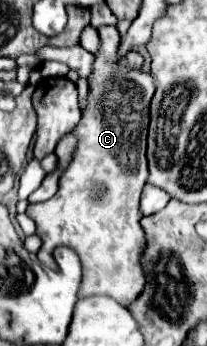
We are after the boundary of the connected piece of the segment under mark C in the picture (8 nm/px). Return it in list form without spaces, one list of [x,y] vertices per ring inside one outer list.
[[[99,27],[99,51],[95,53],[93,71],[89,75],[89,93],[87,93],[87,107],[79,125],[73,129],[77,137],[77,147],[71,155],[67,169],[59,177],[59,191],[43,203],[35,203],[27,207],[27,215],[37,225],[37,235],[43,239],[43,247],[39,249],[37,257],[43,265],[57,269],[53,261],[53,249],[59,245],[67,245],[75,249],[83,263],[83,279],[79,287],[79,297],[89,295],[107,295],[129,307],[145,287],[145,273],[141,265],[143,251],[147,247],[145,231],[141,227],[141,211],[139,211],[139,197],[141,189],[147,181],[147,127],[149,127],[149,101],[155,93],[155,83],[149,73],[135,71],[129,67],[119,65],[117,47],[119,47],[119,33],[117,27]]]

